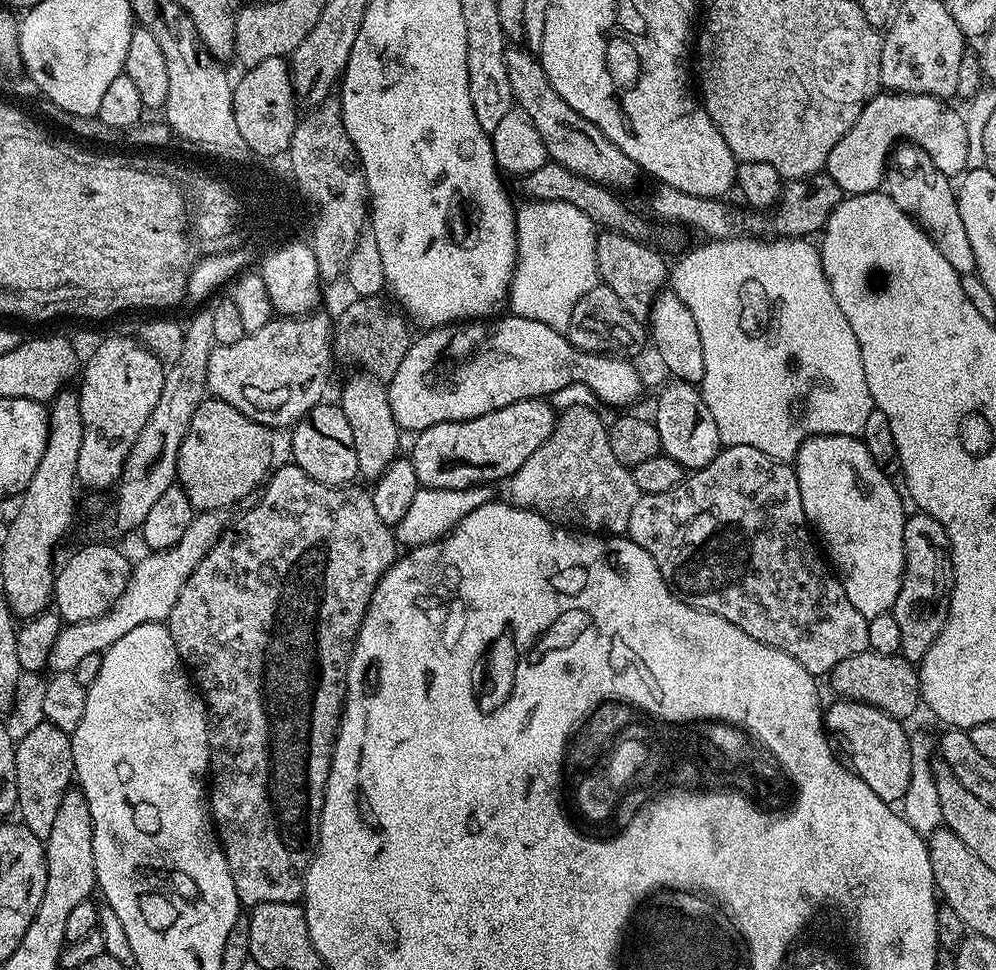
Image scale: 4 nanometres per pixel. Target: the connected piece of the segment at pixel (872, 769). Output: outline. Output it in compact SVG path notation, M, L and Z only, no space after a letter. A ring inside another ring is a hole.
M843 698L833 699L833 704L823 709L824 726L829 733L838 735L844 739L844 744L848 747L850 767L857 776L878 794L886 803L895 805L903 801L906 790L910 786L910 774L912 773L912 755L910 754L910 732L901 721L890 718L882 710L878 710L869 704L860 704L857 700L846 700Z

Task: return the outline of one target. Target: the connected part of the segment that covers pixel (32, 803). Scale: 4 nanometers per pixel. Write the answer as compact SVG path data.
M39 722L24 737L16 740L16 773L18 774L18 820L39 840L47 841L50 830L54 827L54 818L62 798L73 787L74 754L72 737L69 733L58 730L58 726Z

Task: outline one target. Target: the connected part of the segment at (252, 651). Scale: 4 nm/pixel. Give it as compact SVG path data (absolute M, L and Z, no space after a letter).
M285 462L267 477L260 501L248 508L236 521L225 527L214 546L198 562L194 574L186 578L178 594L178 602L170 610L166 627L180 655L180 662L190 673L204 707L208 710L208 763L210 765L210 815L218 833L230 874L234 878L241 905L255 906L266 902L296 902L304 895L304 871L312 861L312 853L320 840L320 815L328 775L332 769L332 748L336 745L336 731L340 729L340 714L344 710L344 690L348 679L348 663L356 636L364 625L364 615L370 598L380 579L398 559L398 541L393 529L374 510L374 502L367 491L357 486L337 486L314 482L298 465Z

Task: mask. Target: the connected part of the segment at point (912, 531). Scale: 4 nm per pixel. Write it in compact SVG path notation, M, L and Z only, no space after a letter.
M919 510L913 513L904 522L904 573L891 614L894 622L898 622L898 635L902 638L899 655L905 656L911 664L919 665L948 620L953 574L952 551L948 548L942 522Z

